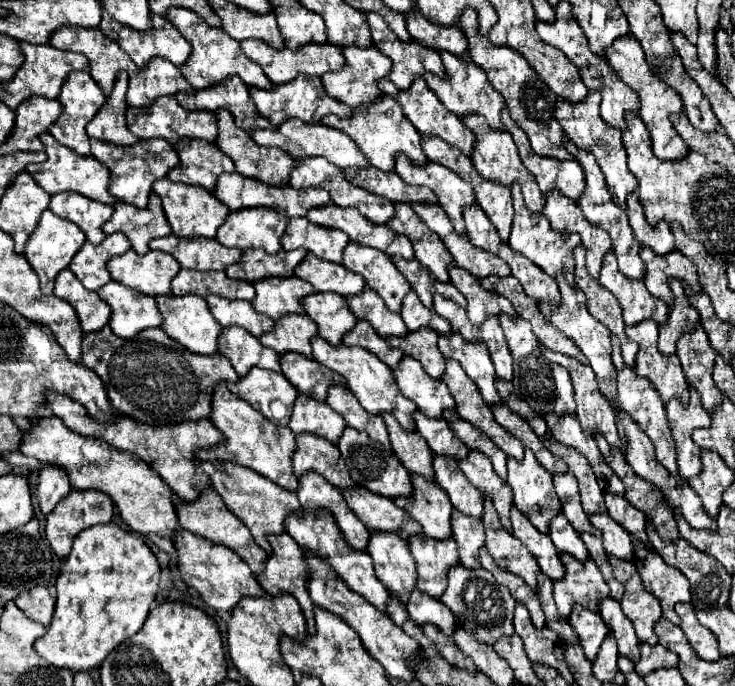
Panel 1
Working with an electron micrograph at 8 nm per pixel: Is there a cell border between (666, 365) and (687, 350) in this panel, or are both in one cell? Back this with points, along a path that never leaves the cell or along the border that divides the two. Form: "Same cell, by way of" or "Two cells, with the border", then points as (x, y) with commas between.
Two cells, with the border (676, 353), (678, 355), (678, 358), (680, 359), (680, 362), (682, 363), (682, 368), (684, 374), (686, 375), (687, 383), (689, 383), (690, 386)

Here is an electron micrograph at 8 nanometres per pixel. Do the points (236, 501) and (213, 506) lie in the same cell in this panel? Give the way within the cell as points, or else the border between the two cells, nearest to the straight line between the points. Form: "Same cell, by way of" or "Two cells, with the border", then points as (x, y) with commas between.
Two cells, with the border (211, 487), (220, 495), (228, 510), (250, 530), (256, 544), (267, 553)

